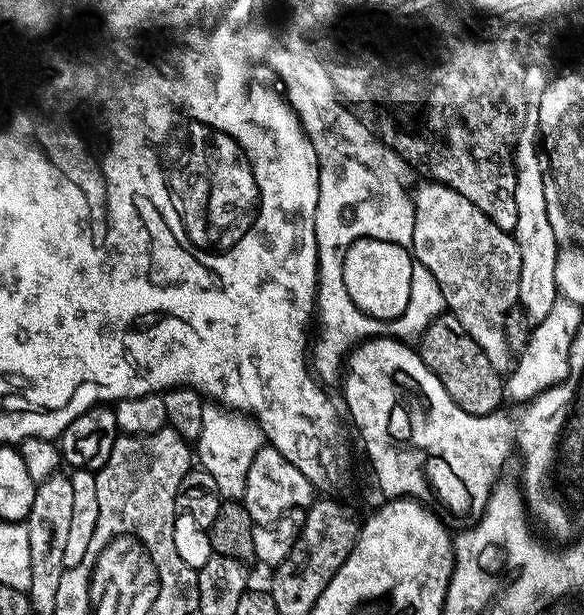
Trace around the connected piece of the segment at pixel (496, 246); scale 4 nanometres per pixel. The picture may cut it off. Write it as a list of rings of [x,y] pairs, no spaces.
[[[430,179],[420,180],[420,185],[413,189],[413,204],[415,207],[415,222],[413,223],[413,253],[418,264],[425,266],[433,279],[439,285],[439,290],[443,296],[443,304],[461,323],[461,327],[465,327],[465,331],[473,339],[473,343],[477,343],[477,347],[481,347],[481,351],[485,351],[485,355],[489,359],[489,363],[493,363],[493,367],[499,374],[503,375],[512,368],[513,354],[509,343],[505,337],[505,319],[509,315],[509,311],[516,308],[519,300],[519,284],[521,283],[521,247],[514,239],[514,236],[508,230],[497,227],[497,223],[493,223],[493,219],[489,219],[489,215],[485,215],[477,207],[473,207],[473,203],[469,203],[469,199],[465,199],[465,195],[461,195],[457,191],[453,191],[448,185],[443,185],[439,181]]]

